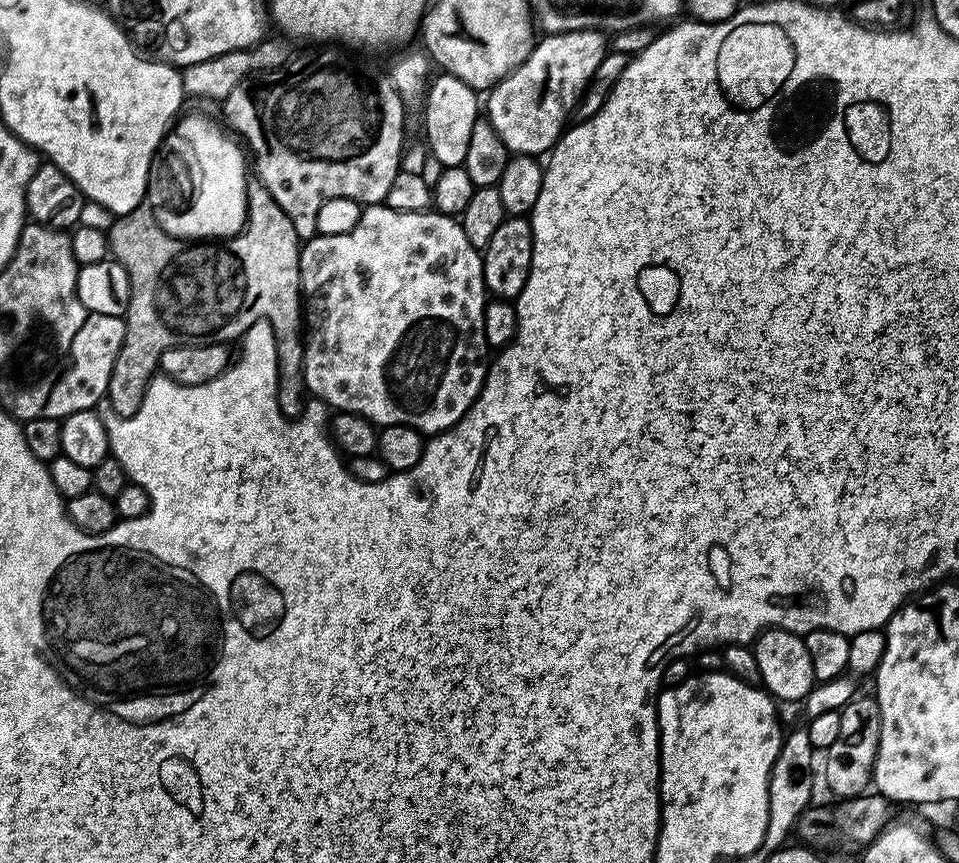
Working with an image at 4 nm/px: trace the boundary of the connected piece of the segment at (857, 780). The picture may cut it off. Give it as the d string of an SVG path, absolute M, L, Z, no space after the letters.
M857 695L839 710L842 730L838 730L838 739L834 746L826 749L828 756L824 760L824 780L836 798L863 796L869 791L872 771L878 754L878 744L882 738L882 714L878 710L875 695Z

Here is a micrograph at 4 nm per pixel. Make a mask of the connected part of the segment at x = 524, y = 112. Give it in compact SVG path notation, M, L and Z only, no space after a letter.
M595 28L573 32L554 32L543 38L545 40L537 39L531 54L487 93L486 118L494 126L498 138L502 138L502 142L508 147L509 153L517 156L540 158L551 153L556 141L565 131L576 103L580 101L580 95L586 90L590 78L596 75L602 58L610 48L609 37L603 32L597 32Z

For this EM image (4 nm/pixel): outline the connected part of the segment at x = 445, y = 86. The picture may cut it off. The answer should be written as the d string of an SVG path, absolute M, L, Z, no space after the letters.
M440 74L440 77L433 79L427 86L424 97L424 118L423 139L427 143L427 151L431 159L440 163L441 169L458 168L463 165L466 158L466 150L470 146L470 134L474 130L474 122L481 115L482 104L476 101L477 89L471 88L462 78L454 78L447 74Z

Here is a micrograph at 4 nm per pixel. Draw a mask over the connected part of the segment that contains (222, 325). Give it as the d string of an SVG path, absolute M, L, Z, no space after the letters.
M252 182L247 185L248 189L248 217L236 236L228 239L221 239L219 242L189 242L187 239L180 239L171 236L158 224L153 216L153 209L148 206L135 208L130 214L115 217L112 221L112 227L107 230L108 251L111 259L116 260L122 266L122 270L126 270L126 274L130 278L130 302L128 310L124 313L122 319L124 322L124 345L118 350L118 358L114 362L114 370L110 374L110 382L108 383L108 395L106 404L109 404L116 416L123 418L126 416L137 415L142 406L142 398L145 392L149 391L150 384L148 379L157 375L160 366L160 356L166 350L171 348L183 348L189 344L214 344L218 338L226 338L224 336L235 332L236 328L252 328L259 320L268 320L268 324L272 327L270 333L271 339L276 346L276 365L280 371L280 413L289 418L299 418L304 415L306 407L306 389L304 386L304 333L302 331L302 293L300 291L300 250L302 241L300 235L294 230L294 222L290 222L290 218L286 218L286 210L282 210L282 206L278 206L278 202L274 202L274 194L270 194L270 190L266 190L266 186L259 182Z

